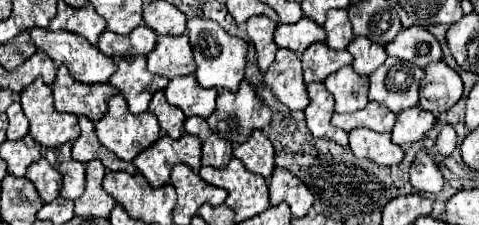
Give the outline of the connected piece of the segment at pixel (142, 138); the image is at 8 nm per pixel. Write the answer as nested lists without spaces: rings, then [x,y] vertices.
[[[118,94],[108,102],[108,112],[96,122],[98,140],[126,162],[160,138],[158,118],[152,112],[132,114],[126,100]]]

